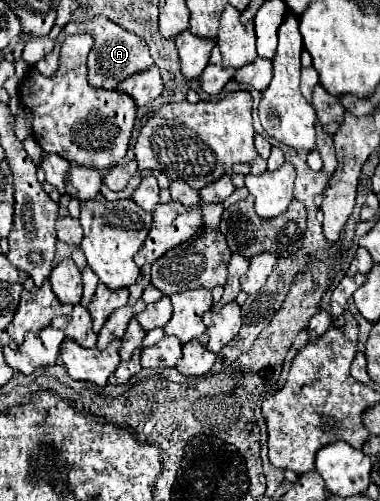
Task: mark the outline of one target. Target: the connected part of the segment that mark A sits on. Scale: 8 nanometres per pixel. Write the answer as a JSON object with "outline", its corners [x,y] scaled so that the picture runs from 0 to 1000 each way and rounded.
{"outline":[[[250,32],[245,40],[229,40],[229,44],[182,44],[161,60],[150,88],[166,84],[171,72],[182,72],[182,68],[234,68],[234,72],[245,72],[245,96],[229,112],[229,148],[234,148],[234,168],[245,176],[303,180],[308,168],[318,160],[329,160],[329,152],[350,152],[350,148],[376,144],[382,136],[403,132],[403,116],[392,108],[382,80],[371,80],[350,64],[334,64],[329,56],[318,56],[313,48],[292,44],[276,32]]]}

